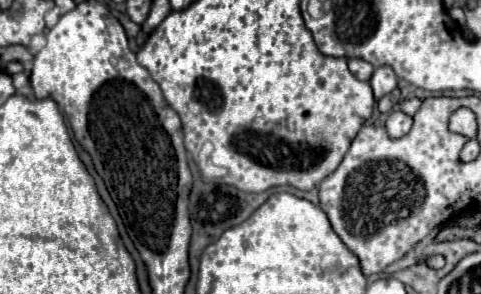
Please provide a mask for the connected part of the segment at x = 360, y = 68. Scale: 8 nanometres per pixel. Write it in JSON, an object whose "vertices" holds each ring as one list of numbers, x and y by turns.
{"vertices":[[359,58,349,60,349,70,351,70,351,74,353,74,355,78,359,78,359,80,363,80,363,82,367,82,369,76,373,74,373,66,371,66,369,62,365,62,365,60,359,60]]}

